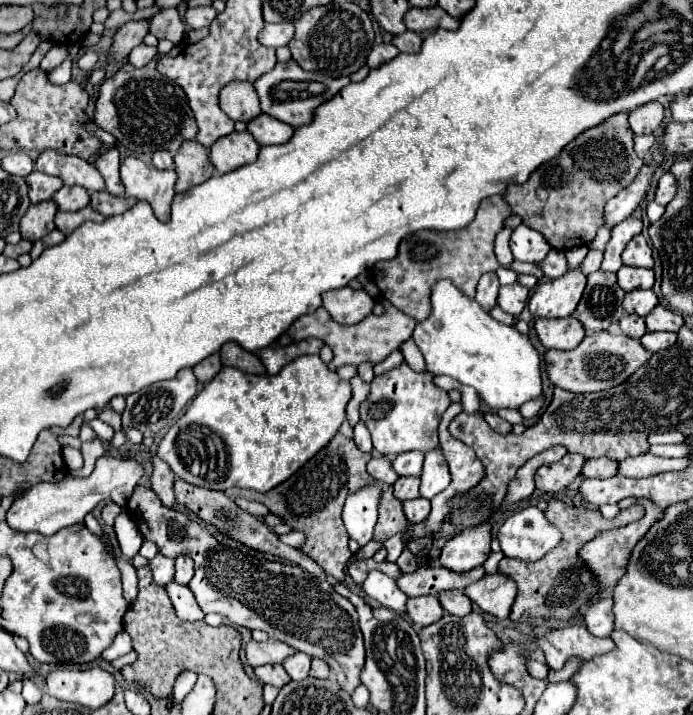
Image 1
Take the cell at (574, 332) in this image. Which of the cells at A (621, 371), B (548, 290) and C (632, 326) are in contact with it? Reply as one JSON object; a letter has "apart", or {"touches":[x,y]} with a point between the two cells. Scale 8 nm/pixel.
{"A":{"touches":[568,349]},"B":{"touches":[553,317]},"C":"apart"}

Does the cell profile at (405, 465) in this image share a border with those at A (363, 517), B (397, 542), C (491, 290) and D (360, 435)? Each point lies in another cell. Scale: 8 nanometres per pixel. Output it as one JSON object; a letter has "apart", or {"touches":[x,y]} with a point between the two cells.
{"A":"apart","B":"apart","C":"apart","D":"apart"}

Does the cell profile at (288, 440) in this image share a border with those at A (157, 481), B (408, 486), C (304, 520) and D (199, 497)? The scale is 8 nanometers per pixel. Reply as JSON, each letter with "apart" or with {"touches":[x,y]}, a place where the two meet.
{"A":{"touches":[167,464]},"B":"apart","C":{"touches":[305,462]},"D":{"touches":[200,486]}}

